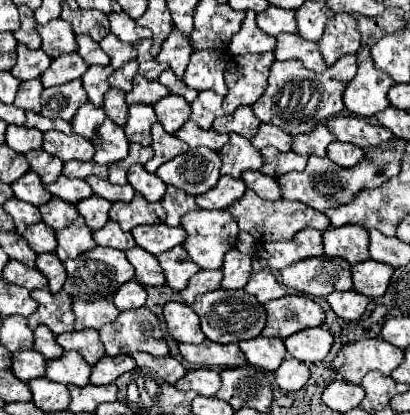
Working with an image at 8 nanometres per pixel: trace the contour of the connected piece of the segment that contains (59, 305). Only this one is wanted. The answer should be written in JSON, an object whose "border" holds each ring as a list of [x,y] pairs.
{"border":[[[47,288],[33,290],[31,296],[39,302],[39,308],[27,318],[29,328],[37,328],[45,324],[53,334],[63,334],[73,330],[73,310],[71,310],[71,296],[67,292],[51,294]]]}

